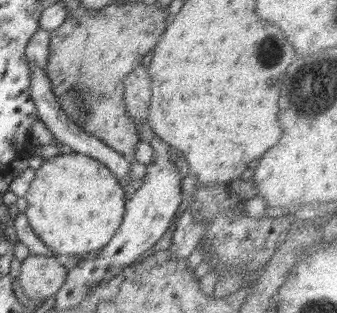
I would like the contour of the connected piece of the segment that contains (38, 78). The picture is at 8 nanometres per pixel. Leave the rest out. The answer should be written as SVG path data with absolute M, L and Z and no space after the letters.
M30 65L30 97L34 100L34 103L37 107L38 119L44 122L44 125L47 125L47 128L50 130L50 133L54 135L54 138L58 142L72 148L75 153L80 153L97 159L100 163L103 163L115 176L119 183L124 187L125 183L130 179L130 159L122 157L118 151L114 151L112 147L108 147L96 139L92 135L89 135L88 132L85 132L77 123L74 123L73 120L69 117L68 113L61 107L60 101L52 93L52 87L47 79L45 71L38 69L36 65Z

